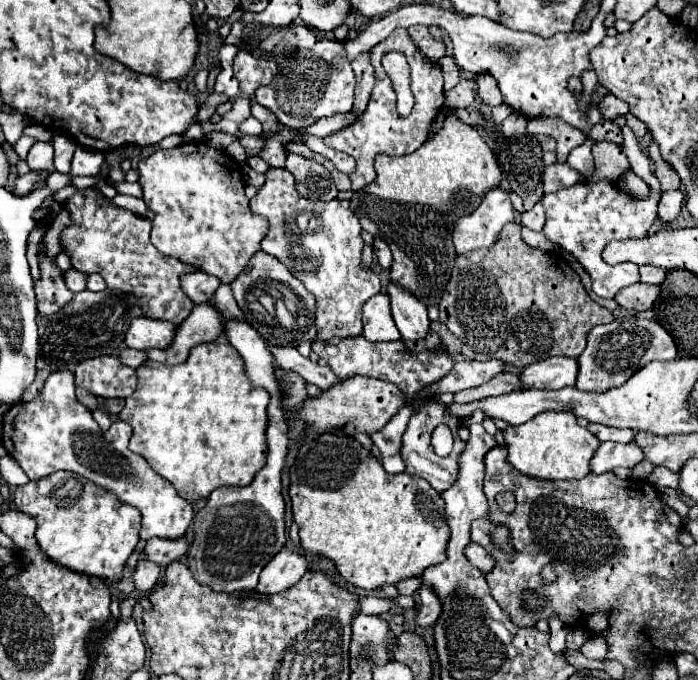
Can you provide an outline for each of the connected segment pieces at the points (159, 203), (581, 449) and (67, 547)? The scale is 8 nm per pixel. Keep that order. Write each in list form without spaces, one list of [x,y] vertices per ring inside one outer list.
[[[205,140],[187,142],[173,150],[157,152],[161,154],[155,154],[139,162],[139,184],[143,188],[143,200],[147,208],[151,208],[155,214],[151,242],[157,246],[161,254],[193,264],[199,270],[217,276],[223,284],[231,284],[249,264],[251,256],[261,250],[261,240],[269,230],[267,218],[249,210],[249,198],[245,196],[245,180],[241,166],[225,150],[215,150],[207,146]]]
[[[543,412],[527,424],[507,428],[503,436],[509,450],[509,462],[521,474],[553,482],[585,478],[591,472],[591,454],[595,452],[595,446],[599,446],[599,440],[587,428],[581,428],[571,412]]]
[[[55,472],[19,486],[15,506],[37,522],[37,544],[45,556],[75,572],[101,580],[121,580],[123,568],[139,542],[139,510],[123,504],[109,490],[81,480],[73,472]]]

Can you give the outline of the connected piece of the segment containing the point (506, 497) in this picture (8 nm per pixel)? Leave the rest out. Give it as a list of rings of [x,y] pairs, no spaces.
[[[501,492],[501,494],[497,494],[495,502],[497,502],[497,506],[499,506],[503,512],[507,512],[507,514],[511,514],[511,512],[515,510],[515,496],[513,496],[513,494]]]

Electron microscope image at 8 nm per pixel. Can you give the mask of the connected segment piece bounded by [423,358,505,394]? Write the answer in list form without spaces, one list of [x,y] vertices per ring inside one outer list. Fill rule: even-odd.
[[[491,358],[487,362],[475,362],[475,360],[463,360],[453,366],[453,370],[435,386],[425,388],[427,392],[461,392],[469,388],[477,388],[485,382],[489,382],[493,376],[505,370],[505,362]]]

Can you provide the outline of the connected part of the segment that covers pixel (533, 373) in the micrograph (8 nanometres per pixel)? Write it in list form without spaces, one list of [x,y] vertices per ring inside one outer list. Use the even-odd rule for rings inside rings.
[[[555,356],[527,366],[521,374],[525,388],[547,388],[557,390],[565,386],[575,386],[579,364],[575,358]]]

